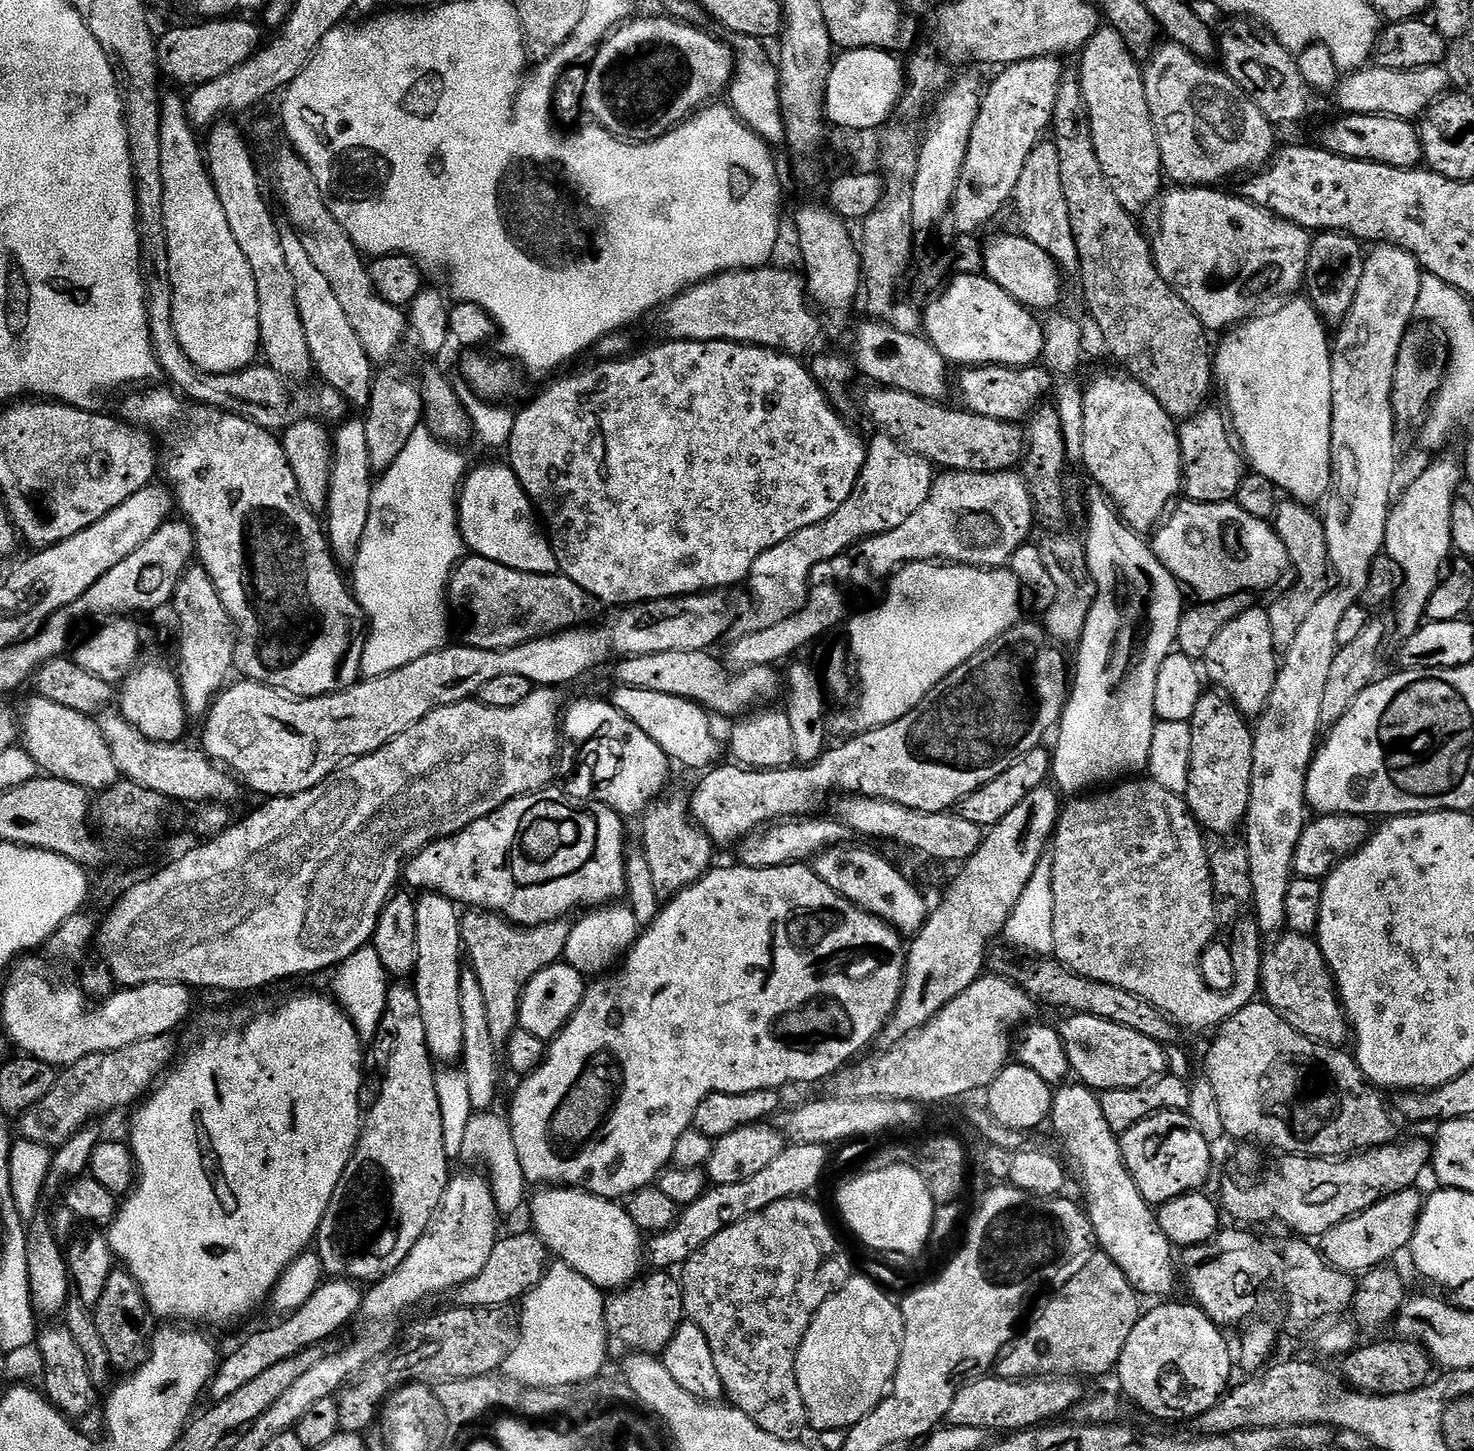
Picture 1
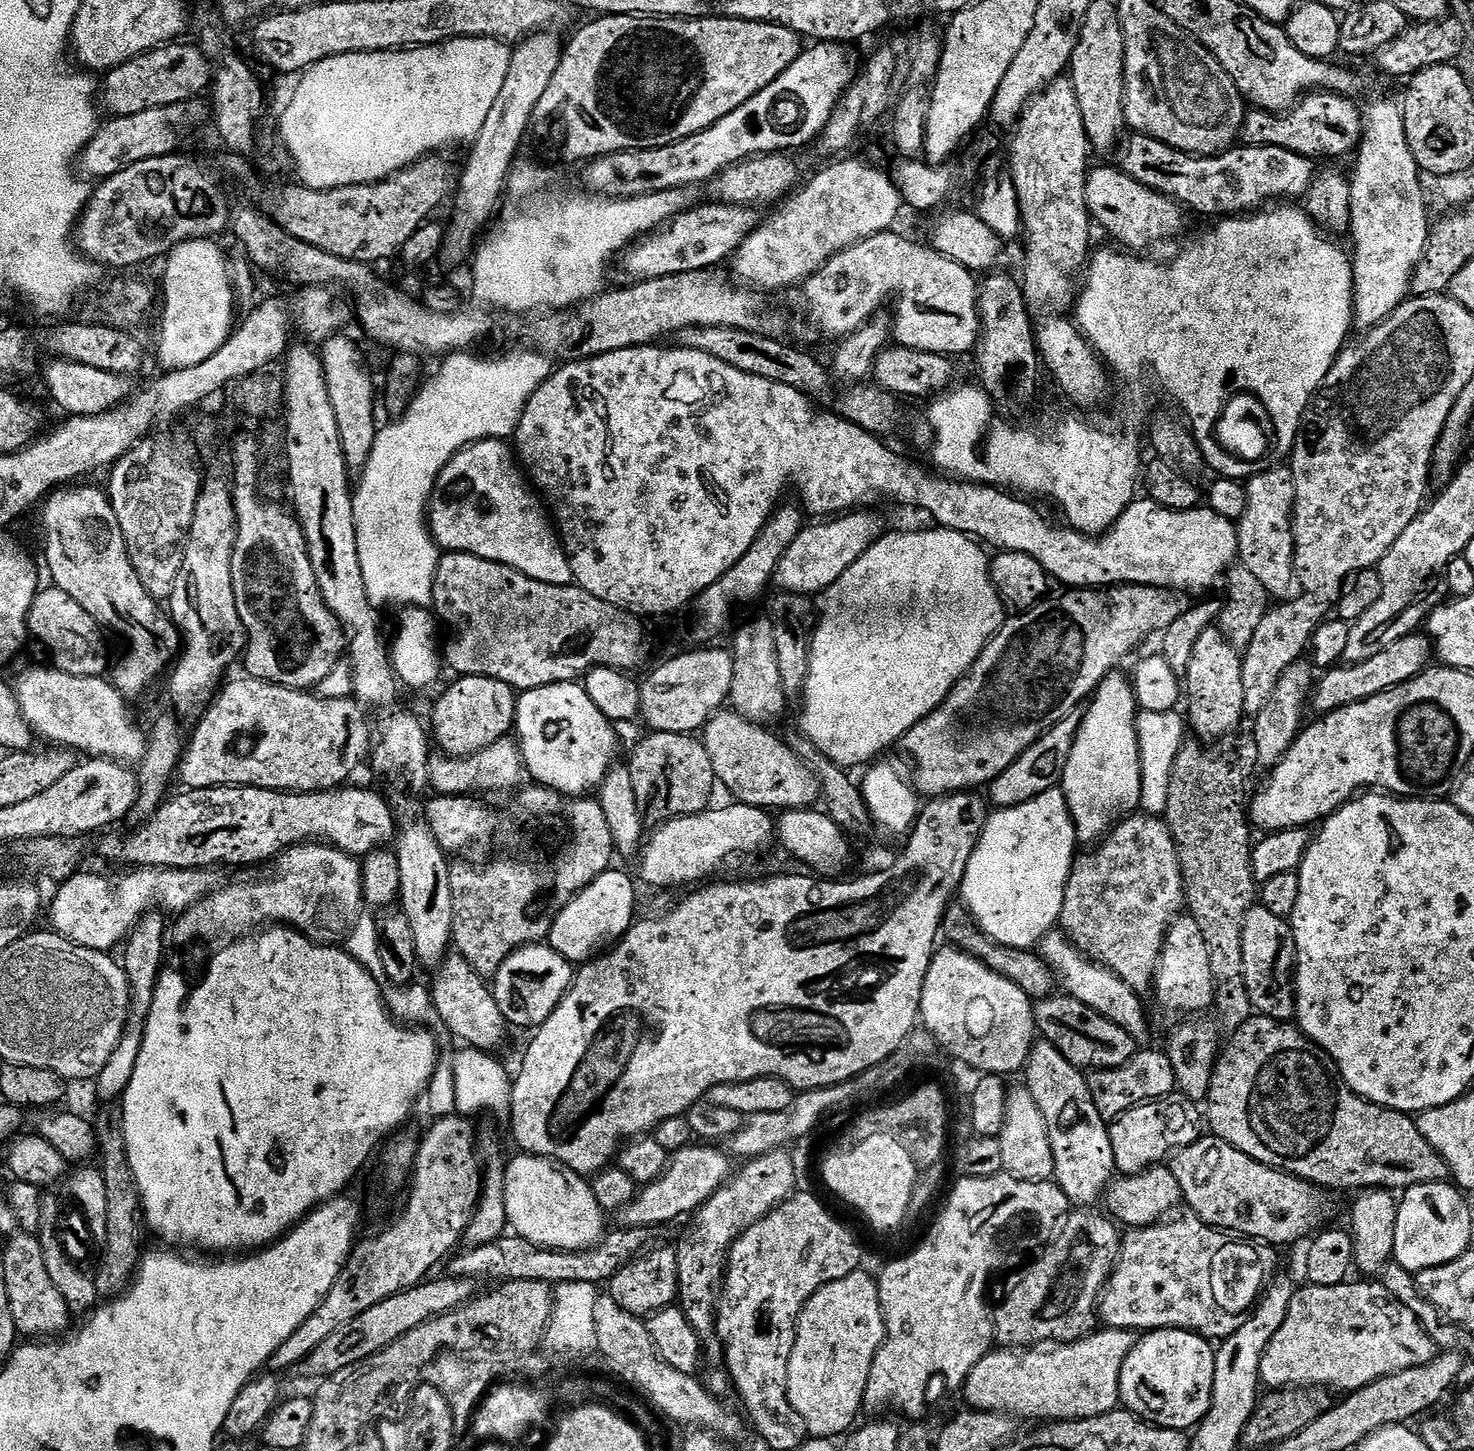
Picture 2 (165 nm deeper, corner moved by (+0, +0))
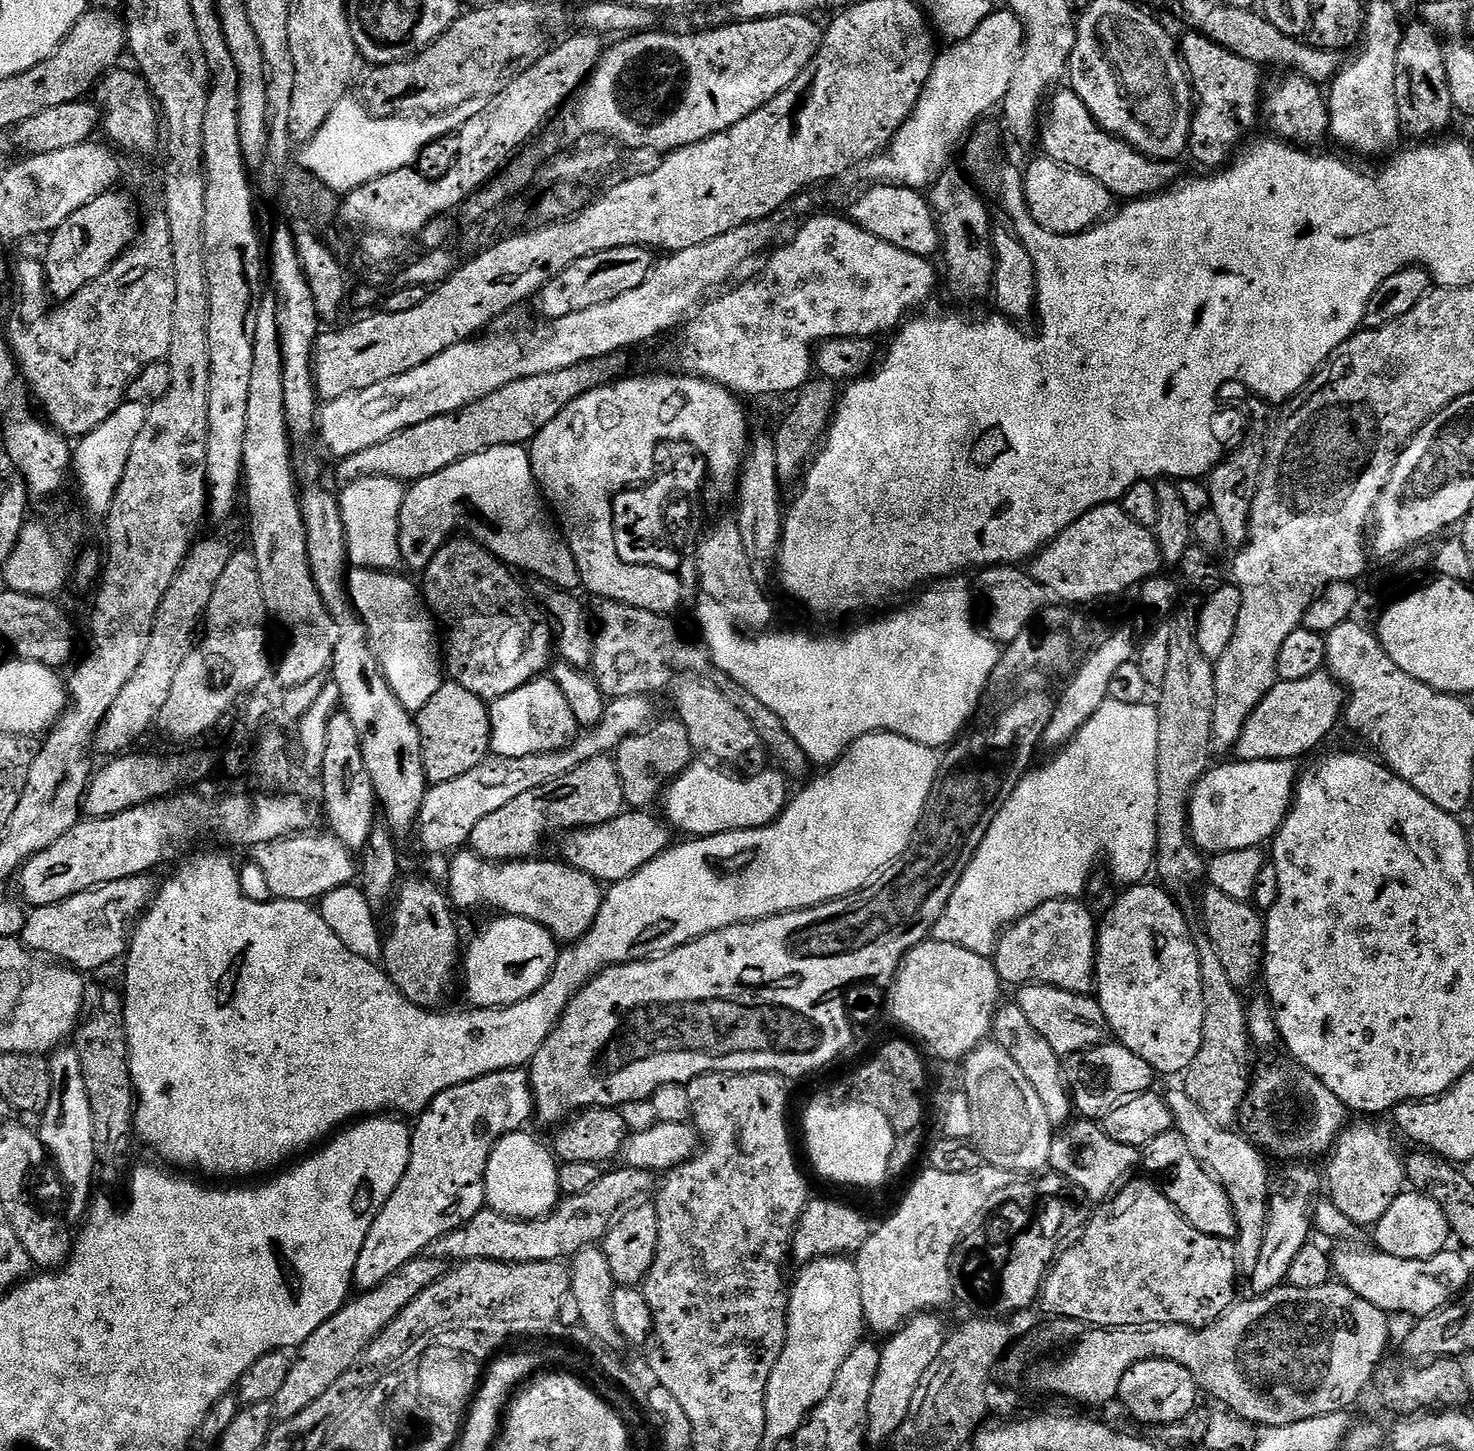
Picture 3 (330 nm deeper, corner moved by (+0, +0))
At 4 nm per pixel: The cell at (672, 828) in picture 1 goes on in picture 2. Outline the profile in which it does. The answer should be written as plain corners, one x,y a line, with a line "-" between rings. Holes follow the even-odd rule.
652,732
648,736
635,746
628,760
639,816
645,827
657,828
676,817
707,811
718,781
703,741
689,733

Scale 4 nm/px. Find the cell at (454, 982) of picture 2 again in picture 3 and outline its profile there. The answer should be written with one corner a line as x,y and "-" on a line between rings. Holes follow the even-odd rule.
420,876
401,879
391,904
392,933
382,940
383,970
410,1002
419,1008
436,1006
451,990
452,983
455,980
457,983
458,965
462,960
460,932
452,917
454,909
441,885
439,888
434,881

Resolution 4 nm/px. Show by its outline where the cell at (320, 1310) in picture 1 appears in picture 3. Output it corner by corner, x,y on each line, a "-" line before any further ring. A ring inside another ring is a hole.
507,1068
491,1072
485,1076
474,1078
470,1082
462,1082
458,1086
450,1086
450,1090
442,1090
432,1105
420,1113
415,1121
412,1133
412,1149
410,1150
410,1166
406,1166
406,1174
402,1174
402,1182
390,1194
386,1206
374,1218
374,1226
370,1226
370,1234
366,1234
366,1242
362,1242
362,1250
358,1254
356,1269
352,1275
355,1287
360,1292
368,1292
394,1274
394,1270
402,1270
406,1262
415,1260
425,1253
438,1238
448,1232
460,1228
479,1212
485,1211
484,1198
484,1166
497,1140
511,1132
519,1132
524,1124
534,1116
532,1102
532,1082
524,1068

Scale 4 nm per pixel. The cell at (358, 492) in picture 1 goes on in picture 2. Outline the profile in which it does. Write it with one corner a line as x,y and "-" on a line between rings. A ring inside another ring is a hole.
341,334
330,338
319,349
320,361
324,363
326,390
330,394
330,406
334,406
334,419
338,422
338,434
342,440
344,461
349,471
361,471
373,450
374,438
378,431
376,424
376,388
372,376
359,356
360,348
348,337

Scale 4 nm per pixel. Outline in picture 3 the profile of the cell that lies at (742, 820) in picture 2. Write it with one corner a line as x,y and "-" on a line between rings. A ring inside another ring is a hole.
625,810
605,824
591,828
574,828
559,837
563,863
582,870
601,882
624,880
637,872
646,862
660,856
670,847
670,828
663,819
651,816
648,810

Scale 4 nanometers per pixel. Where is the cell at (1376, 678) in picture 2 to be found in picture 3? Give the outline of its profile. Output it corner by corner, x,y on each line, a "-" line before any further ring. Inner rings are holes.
1321,670
1315,672
1310,678
1298,678
1297,680
1280,680
1272,685
1267,693
1260,699
1258,706
1248,716
1248,721
1244,723
1244,729
1242,730
1240,737
1236,739
1234,745
1235,755
1242,760
1293,760
1295,758
1301,758
1307,752
1312,752
1324,739
1327,738
1328,732
1332,732
1336,728
1336,723
1341,723
1342,713
1344,711
1344,705
1346,703
1346,692
1343,687
1338,683
1335,676
1329,674
1327,671

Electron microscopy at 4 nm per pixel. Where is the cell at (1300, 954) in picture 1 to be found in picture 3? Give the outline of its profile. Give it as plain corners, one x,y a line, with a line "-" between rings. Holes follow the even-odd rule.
1211,886
1205,887
1205,889
1204,897
1200,900
1200,916
1204,919
1203,935
1210,938
1218,958
1222,958
1222,966
1226,966
1226,974
1230,974
1232,985
1241,990
1247,989
1247,984
1252,984
1255,980
1257,983
1262,972
1265,917
1249,901
1230,898
1226,894
1222,894
1222,890

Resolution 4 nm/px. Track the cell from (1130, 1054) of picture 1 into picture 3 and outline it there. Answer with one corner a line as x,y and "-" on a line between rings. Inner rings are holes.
1029,983
1019,985
1015,989
1014,1002
1026,1014
1030,1026
1050,1042
1050,1047
1061,1058
1086,1048
1095,1048
1109,1039
1110,1029
1106,1022
1106,1014
1091,995
1080,995
1070,990
1058,989
1054,985

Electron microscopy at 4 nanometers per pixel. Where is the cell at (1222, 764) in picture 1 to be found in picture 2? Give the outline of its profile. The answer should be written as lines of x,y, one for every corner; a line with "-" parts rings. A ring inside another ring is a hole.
1219,626
1207,628
1198,642
1194,642
1190,650
1190,666
1182,678
1182,684
1186,689
1186,704
1188,700
1186,720
1191,731
1193,728
1197,732
1193,733
1201,741
1220,740
1246,720
1242,690
1243,665
1241,649
1231,644
1227,634

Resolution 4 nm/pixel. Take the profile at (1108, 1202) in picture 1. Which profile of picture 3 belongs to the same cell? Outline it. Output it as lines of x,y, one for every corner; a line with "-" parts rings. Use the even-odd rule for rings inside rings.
1015,1002
1001,1003
996,1010
995,1018
992,1019
992,1030
995,1043
1001,1044
1010,1054
1010,1058
1018,1062
1018,1070
1022,1070
1022,1074
1030,1078
1030,1086
1034,1086
1038,1098
1042,1098
1042,1106
1046,1106
1048,1117
1053,1122
1067,1121
1074,1112
1072,1094
1064,1080
1062,1058
1050,1047
1050,1042
1046,1042
1046,1038
1042,1038
1042,1034
1038,1034
1038,1030
1030,1026
1026,1014
1022,1014
1022,1010

